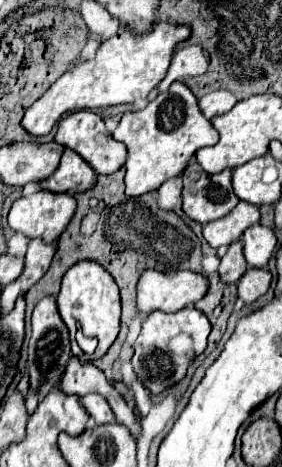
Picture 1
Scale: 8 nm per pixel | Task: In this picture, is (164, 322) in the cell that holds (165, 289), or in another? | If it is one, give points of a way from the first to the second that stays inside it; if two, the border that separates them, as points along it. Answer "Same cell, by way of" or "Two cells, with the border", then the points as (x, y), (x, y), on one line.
Two cells, with the border (150, 313), (159, 310), (166, 313), (177, 313), (178, 311), (180, 311), (180, 309), (184, 309), (184, 307), (194, 306)

